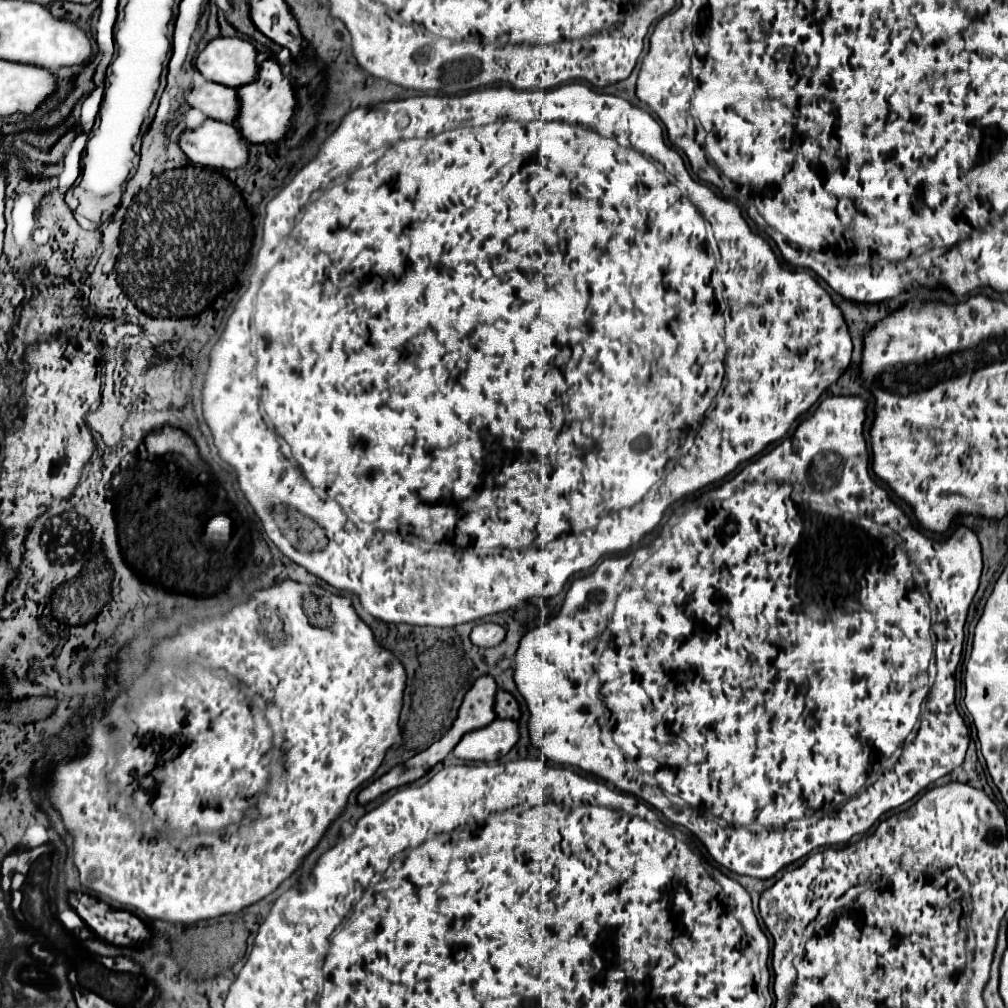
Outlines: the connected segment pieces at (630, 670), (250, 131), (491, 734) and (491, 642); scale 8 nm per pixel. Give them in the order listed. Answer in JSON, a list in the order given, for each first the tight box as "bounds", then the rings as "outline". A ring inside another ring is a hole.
[{"bounds":[514,397,982,879],"outline":[[[826,397],[826,399],[818,405],[818,409],[814,411],[814,415],[810,415],[808,419],[804,419],[804,421],[798,425],[798,429],[794,431],[792,437],[784,439],[780,445],[776,445],[776,447],[774,447],[772,451],[768,451],[764,457],[758,457],[758,459],[754,459],[752,463],[748,463],[740,473],[736,473],[730,481],[722,483],[718,489],[704,493],[696,503],[692,503],[692,507],[678,507],[675,509],[671,519],[661,527],[658,536],[650,543],[650,546],[644,545],[641,548],[632,550],[623,555],[606,557],[602,560],[602,563],[596,567],[596,571],[592,571],[592,573],[586,575],[586,577],[576,579],[576,581],[572,583],[570,591],[566,593],[564,605],[562,605],[560,613],[556,615],[556,619],[552,619],[552,621],[548,621],[544,623],[544,625],[539,625],[536,629],[532,629],[532,631],[528,631],[528,633],[522,637],[520,647],[518,647],[518,651],[516,651],[516,655],[514,655],[514,681],[516,681],[516,685],[518,685],[520,673],[522,673],[524,689],[522,689],[522,685],[520,685],[520,693],[524,695],[526,703],[528,703],[528,707],[530,707],[530,713],[532,713],[532,717],[530,717],[530,735],[532,735],[532,741],[538,745],[538,749],[542,751],[550,761],[560,763],[560,765],[572,765],[572,767],[578,767],[580,771],[584,771],[584,773],[588,773],[588,775],[594,775],[594,777],[604,779],[604,781],[610,781],[610,783],[614,783],[618,789],[622,789],[622,791],[626,791],[626,793],[630,793],[630,795],[636,795],[636,797],[640,797],[640,799],[644,799],[644,801],[650,803],[652,807],[660,809],[668,821],[672,821],[672,823],[676,823],[676,825],[684,825],[685,829],[692,831],[694,836],[698,837],[698,839],[706,845],[708,853],[714,857],[716,863],[720,863],[722,867],[726,867],[728,871],[738,873],[738,875],[750,875],[750,877],[758,877],[758,879],[768,879],[768,877],[774,877],[782,867],[786,867],[786,865],[798,861],[800,857],[808,855],[812,849],[818,849],[818,847],[824,847],[824,845],[838,845],[838,843],[850,841],[854,835],[868,831],[868,829],[880,819],[882,813],[886,813],[886,811],[890,811],[890,809],[896,809],[896,807],[908,803],[908,801],[914,799],[918,793],[922,793],[924,789],[928,789],[928,785],[932,785],[934,781],[938,781],[938,779],[944,777],[946,773],[950,773],[950,771],[954,771],[956,767],[960,767],[962,761],[964,761],[966,749],[968,749],[968,737],[970,737],[970,731],[968,731],[964,719],[958,715],[957,707],[954,705],[954,697],[956,697],[956,695],[954,695],[954,689],[956,689],[956,685],[954,685],[954,673],[956,673],[956,667],[958,667],[958,661],[960,661],[960,653],[962,653],[962,643],[964,643],[964,623],[966,623],[970,603],[972,603],[972,597],[974,597],[974,593],[976,593],[976,589],[978,589],[978,583],[980,583],[980,573],[982,573],[982,553],[980,553],[980,543],[978,543],[976,533],[970,531],[970,529],[966,529],[966,527],[960,527],[960,529],[958,529],[950,539],[946,539],[946,541],[930,541],[930,539],[924,537],[918,529],[912,527],[910,519],[902,513],[902,509],[900,509],[898,505],[892,505],[892,499],[888,497],[888,493],[886,493],[882,487],[878,487],[878,485],[872,481],[872,477],[868,475],[868,449],[866,449],[866,441],[864,441],[864,435],[862,435],[864,419],[866,419],[866,403],[864,403],[860,397]],[[828,505],[840,509],[840,515],[834,515],[834,513],[830,511]],[[910,563],[912,563],[912,565],[926,577],[926,589],[928,589],[928,595],[930,595],[930,603],[922,597],[920,589],[914,585]],[[634,566],[640,567],[634,571],[634,581],[632,581],[633,574],[628,573],[632,573],[630,567]],[[930,605],[936,609],[936,623],[934,623],[934,627],[932,627],[932,623],[930,623]],[[930,629],[934,631],[934,635],[936,635],[936,639],[938,639],[938,641],[936,641],[936,647],[932,647],[932,641],[930,641]],[[932,653],[936,655],[936,667],[938,667],[936,681],[938,681],[938,683],[930,687],[926,669],[928,669],[928,663],[930,663],[930,659],[932,659]],[[918,715],[920,715],[920,729],[918,729],[914,741],[908,743],[908,745],[904,745],[906,737],[910,735],[910,731],[912,731],[914,725],[916,725]],[[898,749],[900,749],[900,757],[898,757],[896,761],[890,761],[890,763],[886,765],[884,759],[890,757],[890,755],[894,755]],[[758,825],[762,827],[762,831],[754,831],[754,827],[758,827]]]},{"bounds":[238,59,298,143],"outline":[[[274,59],[262,61],[258,81],[240,87],[238,95],[240,95],[240,103],[242,103],[238,127],[240,127],[246,141],[250,141],[250,143],[278,143],[290,135],[298,101],[296,101],[296,91],[294,91],[292,79],[288,75],[284,75],[280,63],[276,63]]]},{"bounds":[454,719,520,763],"outline":[[[494,719],[488,727],[470,731],[456,747],[454,755],[464,761],[494,763],[504,757],[520,739],[520,727],[510,719]]]},{"bounds":[470,623,506,647],"outline":[[[480,623],[472,629],[470,639],[478,647],[496,647],[506,637],[506,629],[496,623]]]}]

